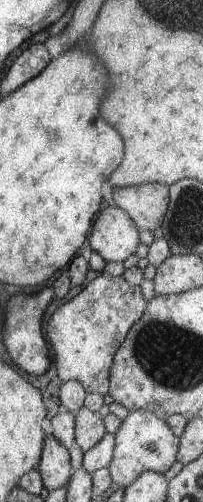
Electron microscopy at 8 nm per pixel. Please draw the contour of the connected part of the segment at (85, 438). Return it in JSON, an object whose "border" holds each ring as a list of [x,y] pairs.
{"border":[[[83,406],[75,414],[75,443],[83,452],[89,451],[104,437],[104,423],[102,415],[92,412]]]}

